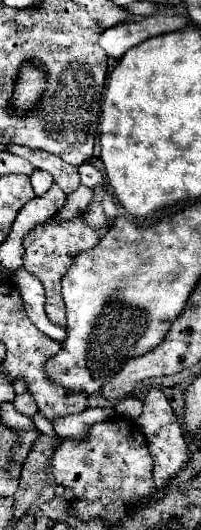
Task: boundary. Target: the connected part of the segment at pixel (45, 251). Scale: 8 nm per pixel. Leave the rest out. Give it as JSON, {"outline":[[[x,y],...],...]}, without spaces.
{"outline":[[[83,216],[65,220],[65,222],[57,222],[55,218],[51,218],[45,226],[37,226],[35,230],[31,230],[23,240],[23,246],[25,246],[23,268],[29,270],[31,274],[35,274],[41,280],[41,284],[45,286],[45,296],[47,296],[45,312],[47,312],[49,320],[61,328],[65,328],[65,324],[67,324],[65,304],[61,298],[61,278],[65,276],[69,262],[73,262],[73,258],[77,254],[97,246],[97,242],[99,242],[97,232],[83,222]]]}

